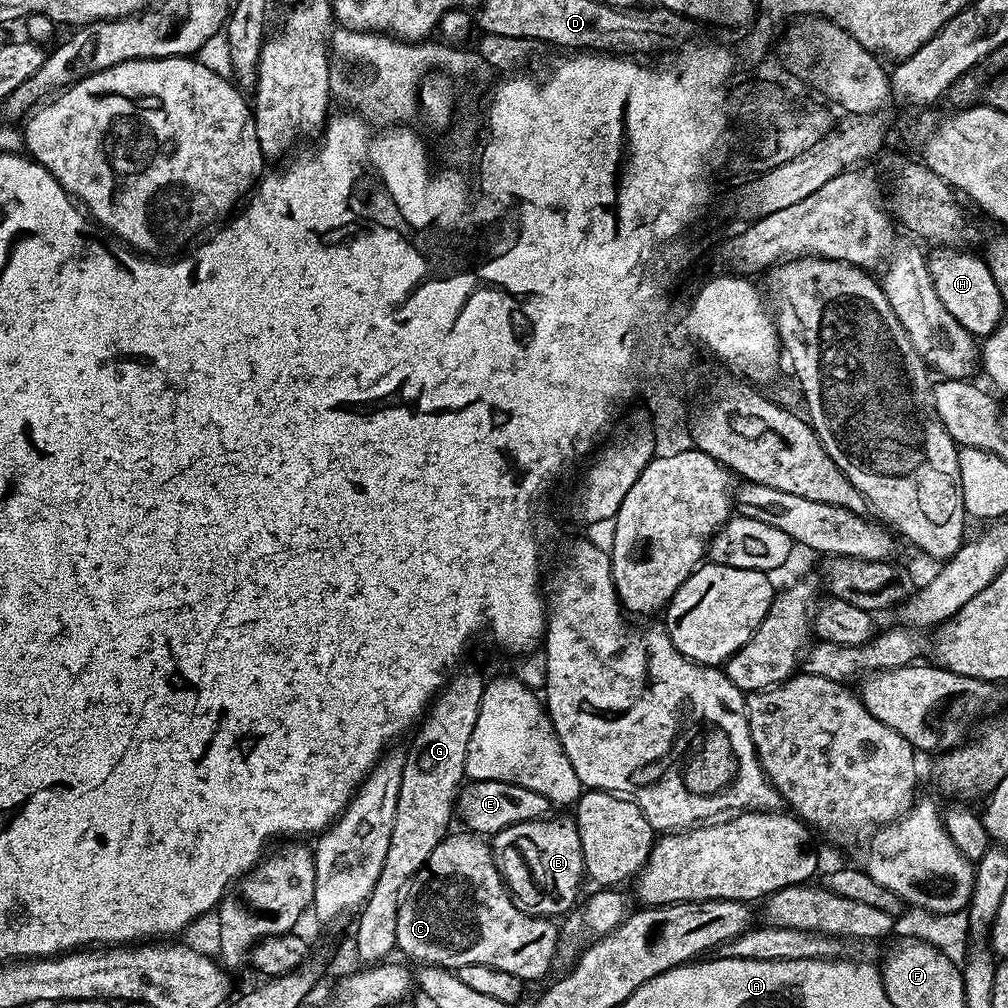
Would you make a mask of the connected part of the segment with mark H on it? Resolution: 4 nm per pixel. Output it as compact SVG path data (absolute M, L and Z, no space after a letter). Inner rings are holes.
M956 246L937 247L933 251L936 253L927 257L930 278L934 282L934 290L938 290L938 298L942 298L942 306L954 314L958 326L966 329L971 336L983 338L1000 327L1005 319L1006 305L984 259L977 253L975 256L972 252L960 251L964 250Z

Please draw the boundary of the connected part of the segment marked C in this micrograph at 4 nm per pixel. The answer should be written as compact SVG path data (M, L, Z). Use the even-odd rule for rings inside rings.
M449 834L445 836L444 841L438 846L434 846L434 850L430 854L430 858L421 866L414 874L414 878L404 889L400 897L400 905L398 906L398 922L396 923L396 948L404 951L412 960L417 960L417 965L431 966L434 968L451 968L457 970L462 966L470 966L471 963L478 963L484 967L497 968L498 970L506 970L506 974L514 974L519 980L531 982L531 980L540 980L552 968L552 960L557 959L557 948L559 946L560 929L555 919L533 914L524 911L519 903L517 905L512 901L510 893L504 889L504 880L500 877L500 872L496 869L496 860L493 849L487 848L485 841L476 834L464 834L468 836L455 836Z

